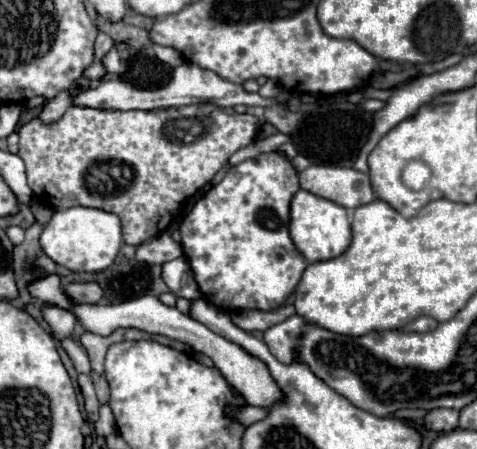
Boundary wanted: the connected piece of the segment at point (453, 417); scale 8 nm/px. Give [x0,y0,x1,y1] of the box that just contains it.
[424,410,458,432]

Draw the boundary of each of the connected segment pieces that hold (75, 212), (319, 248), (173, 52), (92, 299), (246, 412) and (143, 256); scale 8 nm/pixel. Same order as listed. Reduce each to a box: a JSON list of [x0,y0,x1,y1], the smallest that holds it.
[[40,206,122,272],[290,190,350,264],[152,44,184,66],[64,282,104,304],[226,406,268,426],[136,232,182,264]]

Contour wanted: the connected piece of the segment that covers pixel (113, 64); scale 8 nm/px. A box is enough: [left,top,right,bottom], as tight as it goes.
[102,50,121,74]

